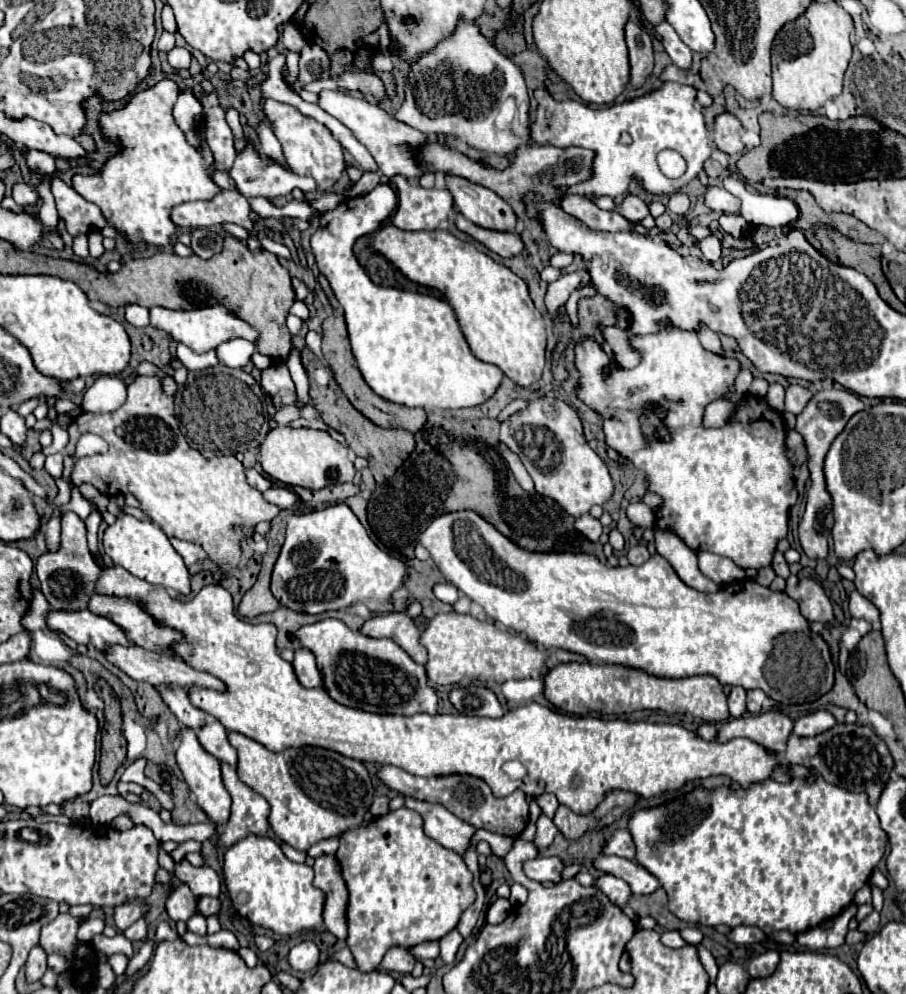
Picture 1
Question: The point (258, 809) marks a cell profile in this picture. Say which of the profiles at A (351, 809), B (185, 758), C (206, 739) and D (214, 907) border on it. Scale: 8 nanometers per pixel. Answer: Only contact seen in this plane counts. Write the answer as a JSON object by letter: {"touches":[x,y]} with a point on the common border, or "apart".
{"A":{"touches":[259,795]},"B":{"touches":[229,794]},"C":{"touches":[229,765]},"D":"apart"}

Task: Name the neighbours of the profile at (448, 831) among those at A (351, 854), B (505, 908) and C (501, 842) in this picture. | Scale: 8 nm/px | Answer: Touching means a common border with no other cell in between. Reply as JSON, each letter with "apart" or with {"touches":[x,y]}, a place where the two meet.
{"A":{"touches":[429,836]},"B":"apart","C":{"touches":[481,840]}}

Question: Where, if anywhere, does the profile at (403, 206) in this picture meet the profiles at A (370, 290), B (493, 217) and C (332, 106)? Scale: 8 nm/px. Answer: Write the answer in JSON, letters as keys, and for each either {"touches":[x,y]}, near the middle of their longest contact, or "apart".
{"A":{"touches":[397,199]},"B":{"touches":[451,196]},"C":{"touches":[401,175]}}

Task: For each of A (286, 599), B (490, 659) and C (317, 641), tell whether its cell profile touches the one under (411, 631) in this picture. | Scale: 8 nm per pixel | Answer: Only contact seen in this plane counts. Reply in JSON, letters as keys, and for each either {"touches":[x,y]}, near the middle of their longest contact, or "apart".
{"A":{"touches":[383,612]},"B":{"touches":[423,647]},"C":{"touches":[395,643]}}

